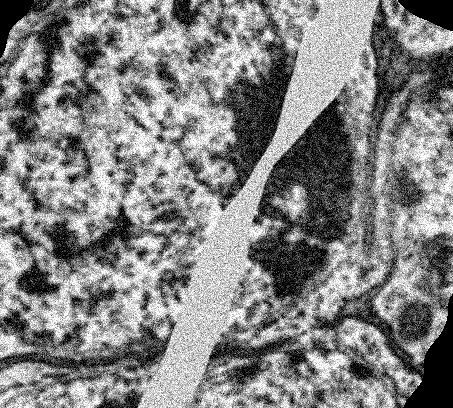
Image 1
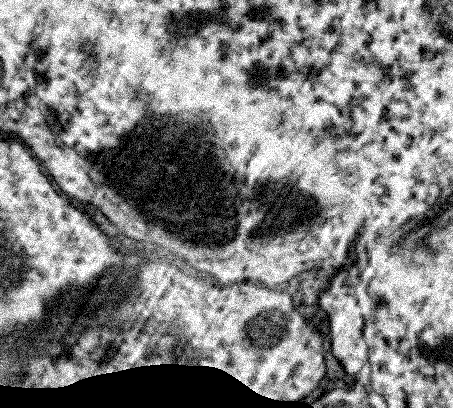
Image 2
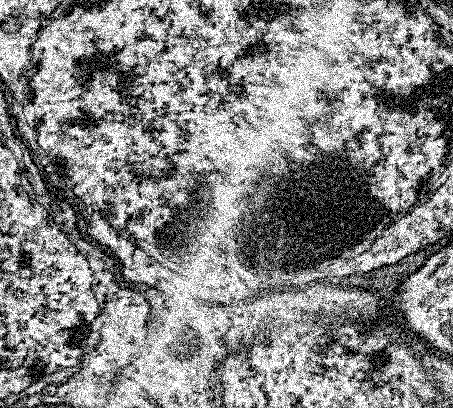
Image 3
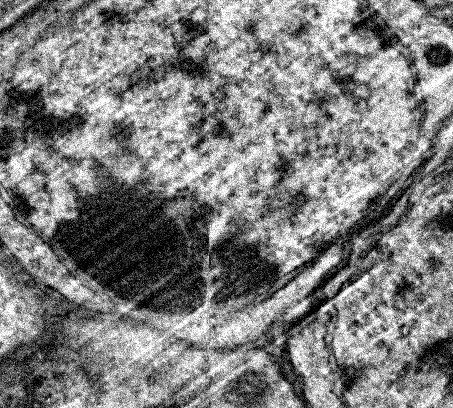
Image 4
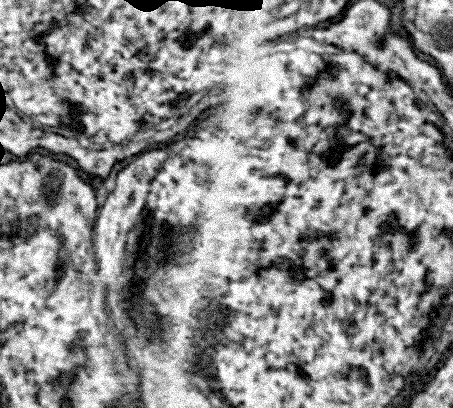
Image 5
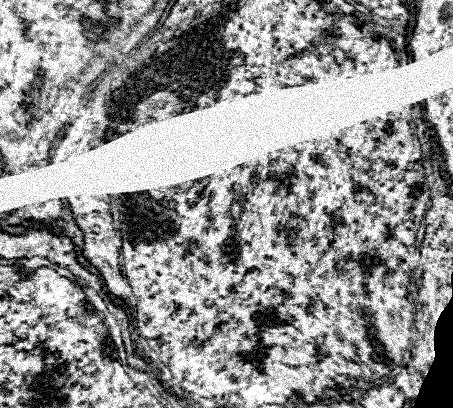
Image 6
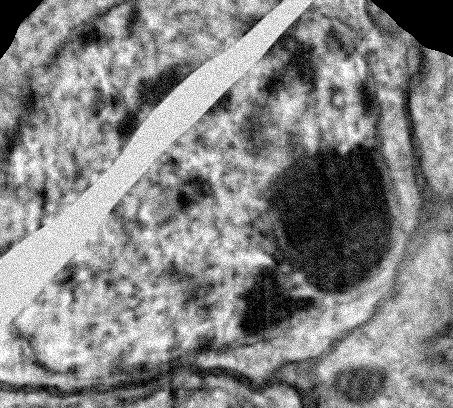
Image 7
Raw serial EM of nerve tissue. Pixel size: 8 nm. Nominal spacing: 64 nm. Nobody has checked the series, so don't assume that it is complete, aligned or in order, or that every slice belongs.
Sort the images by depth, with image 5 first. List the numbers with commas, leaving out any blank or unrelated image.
5, 6, 1, 3, 4, 7, 2

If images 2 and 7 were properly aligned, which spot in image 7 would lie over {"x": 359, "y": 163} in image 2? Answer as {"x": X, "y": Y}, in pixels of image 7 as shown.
{"x": 193, "y": 311}

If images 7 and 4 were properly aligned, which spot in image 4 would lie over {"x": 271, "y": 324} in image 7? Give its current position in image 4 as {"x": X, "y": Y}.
{"x": 255, "y": 288}

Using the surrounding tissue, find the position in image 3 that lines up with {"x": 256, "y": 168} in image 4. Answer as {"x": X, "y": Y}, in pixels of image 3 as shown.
{"x": 182, "y": 131}

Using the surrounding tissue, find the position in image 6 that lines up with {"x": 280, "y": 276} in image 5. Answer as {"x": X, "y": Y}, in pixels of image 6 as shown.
{"x": 270, "y": 169}

